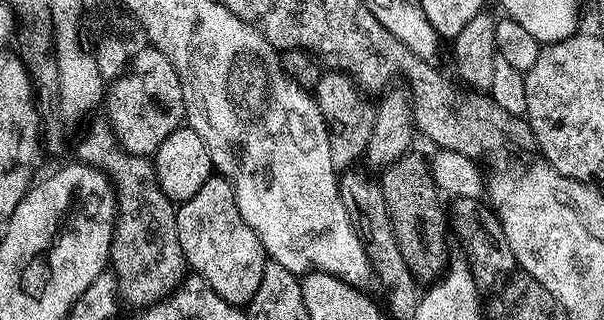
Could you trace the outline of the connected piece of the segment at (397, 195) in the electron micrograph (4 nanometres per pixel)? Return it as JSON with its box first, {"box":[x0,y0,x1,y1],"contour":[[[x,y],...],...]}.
{"box":[381,152,449,284],"contour":[[[408,152],[402,154],[391,166],[382,171],[381,185],[385,196],[385,208],[389,208],[389,220],[393,224],[393,236],[397,236],[397,248],[409,264],[409,272],[420,283],[430,284],[446,271],[447,234],[449,238],[449,214],[445,209],[444,195],[433,180],[426,157]]]}

